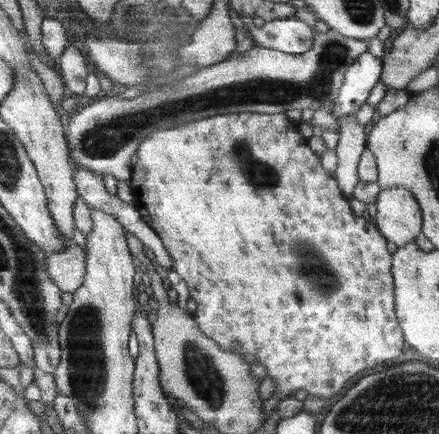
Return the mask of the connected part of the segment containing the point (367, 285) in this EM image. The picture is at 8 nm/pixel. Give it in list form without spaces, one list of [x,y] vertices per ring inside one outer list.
[[[240,112],[183,122],[169,130],[159,129],[143,140],[137,149],[138,161],[133,166],[129,186],[142,219],[153,227],[153,232],[172,258],[170,270],[185,281],[189,298],[196,304],[192,316],[201,332],[227,352],[253,354],[257,362],[267,370],[266,375],[275,383],[273,393],[289,397],[295,390],[305,390],[307,396],[317,396],[326,401],[361,370],[373,368],[399,356],[403,338],[393,312],[391,254],[387,250],[385,237],[369,220],[353,215],[349,200],[339,192],[333,176],[321,167],[319,157],[309,149],[306,139],[299,134],[298,125],[288,119],[285,113]]]

